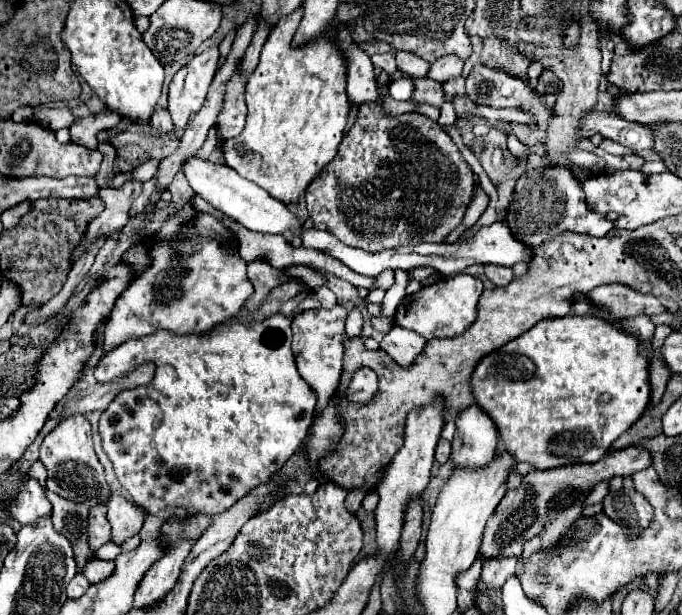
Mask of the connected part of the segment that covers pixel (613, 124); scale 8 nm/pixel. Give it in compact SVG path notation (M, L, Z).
M589 112L589 118L585 118L581 124L585 138L591 138L599 132L605 138L611 138L635 152L651 148L655 140L655 132L651 126L633 124L629 120L621 120L619 116L609 116L601 112Z

